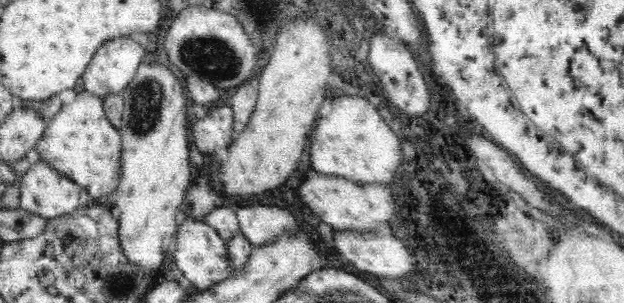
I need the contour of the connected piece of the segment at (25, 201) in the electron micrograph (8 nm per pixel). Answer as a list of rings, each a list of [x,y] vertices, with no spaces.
[[[40,158],[30,169],[20,183],[21,207],[30,213],[41,215],[46,219],[57,218],[71,214],[78,208],[87,207],[88,192],[77,183],[53,169],[47,162]]]

